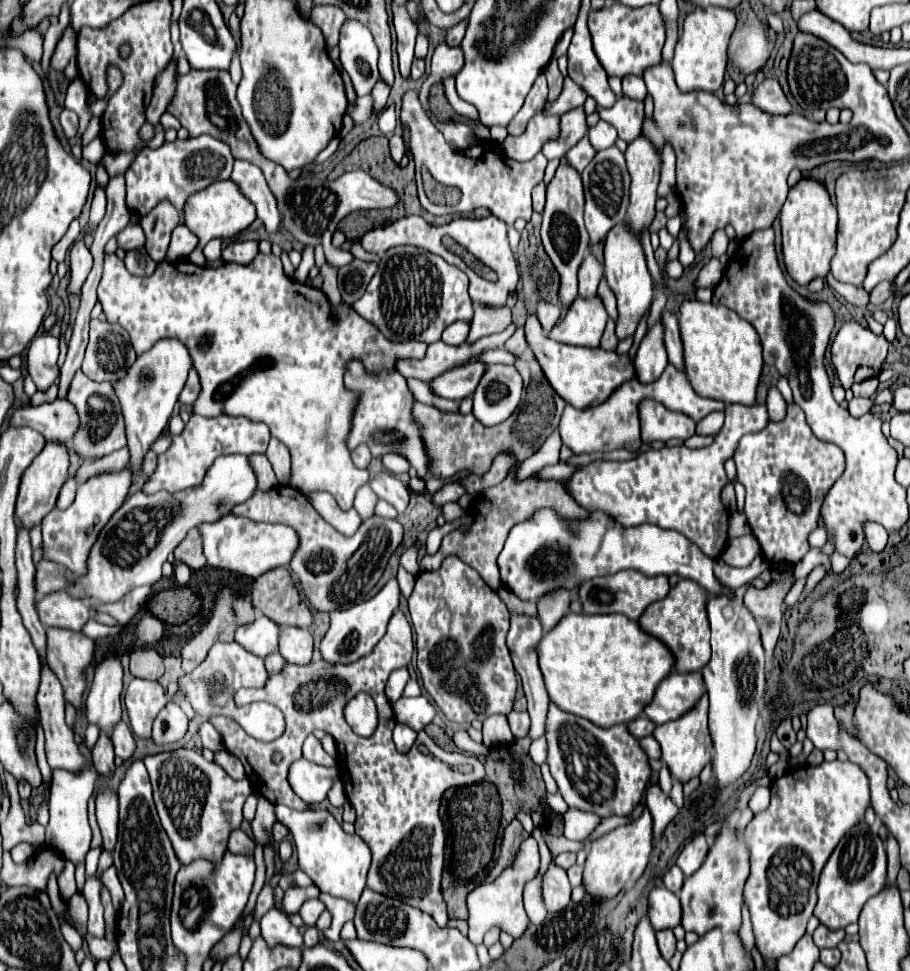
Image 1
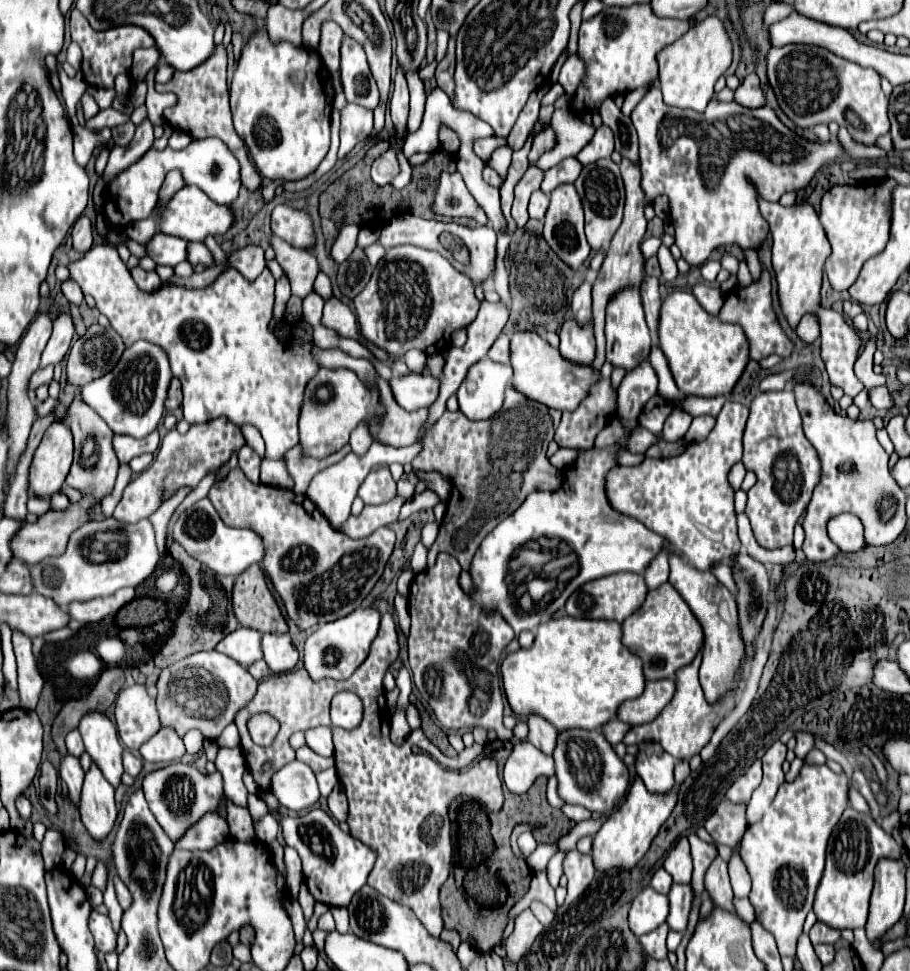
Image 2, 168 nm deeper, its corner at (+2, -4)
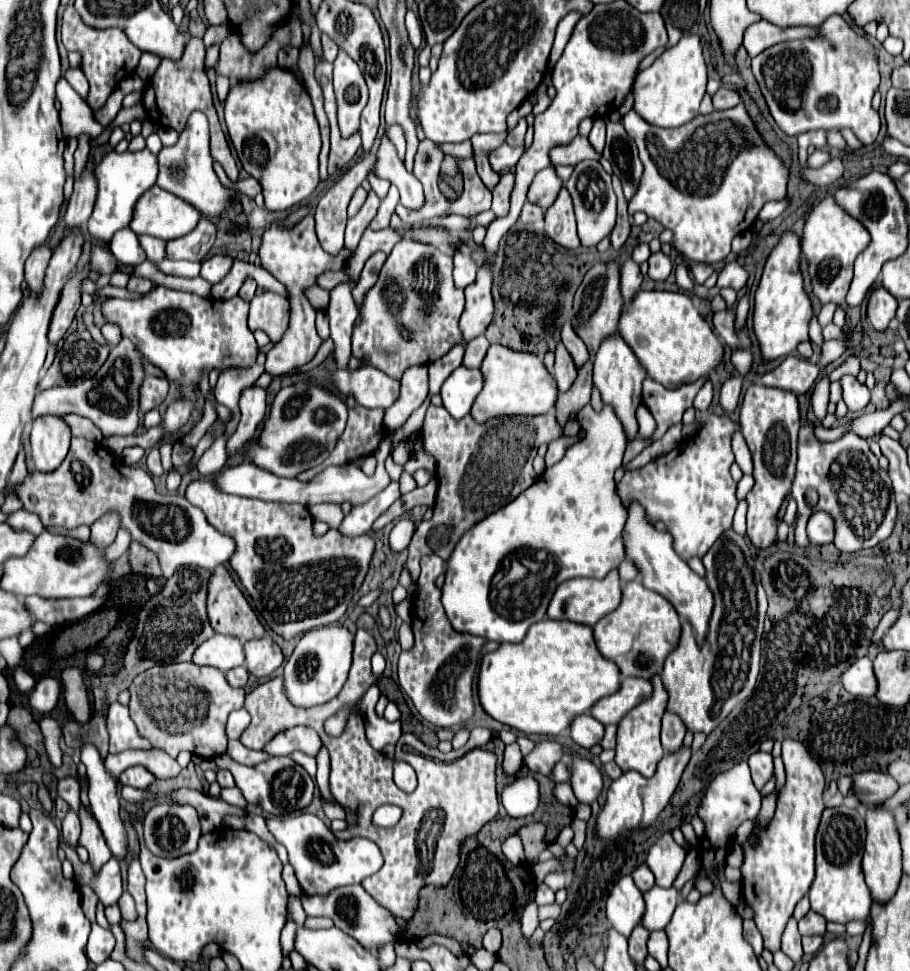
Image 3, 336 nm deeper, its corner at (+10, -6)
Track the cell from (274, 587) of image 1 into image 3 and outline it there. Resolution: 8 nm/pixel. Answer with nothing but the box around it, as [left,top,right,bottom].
[206,567,264,641]

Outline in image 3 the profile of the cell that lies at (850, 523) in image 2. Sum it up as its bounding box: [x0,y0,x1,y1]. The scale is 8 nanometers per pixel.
[808,513,834,545]

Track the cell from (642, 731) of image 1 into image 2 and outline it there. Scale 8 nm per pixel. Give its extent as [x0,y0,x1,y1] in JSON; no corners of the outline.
[604,719,632,745]

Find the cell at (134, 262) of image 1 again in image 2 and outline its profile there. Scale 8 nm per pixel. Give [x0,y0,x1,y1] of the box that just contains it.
[130,267,162,291]

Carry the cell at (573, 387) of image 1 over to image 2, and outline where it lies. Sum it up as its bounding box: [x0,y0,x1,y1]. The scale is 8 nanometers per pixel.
[510,331,600,411]

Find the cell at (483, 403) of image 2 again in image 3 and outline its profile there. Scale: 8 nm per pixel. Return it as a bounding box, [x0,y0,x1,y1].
[440,365,482,419]

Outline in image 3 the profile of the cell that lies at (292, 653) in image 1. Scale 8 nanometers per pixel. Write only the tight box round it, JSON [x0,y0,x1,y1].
[244,637,282,677]

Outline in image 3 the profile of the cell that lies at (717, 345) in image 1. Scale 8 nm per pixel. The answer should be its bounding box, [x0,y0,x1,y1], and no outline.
[618,291,722,389]

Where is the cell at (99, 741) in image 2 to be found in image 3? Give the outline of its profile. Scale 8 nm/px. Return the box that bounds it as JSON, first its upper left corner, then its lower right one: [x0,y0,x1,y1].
[82,745,128,861]

